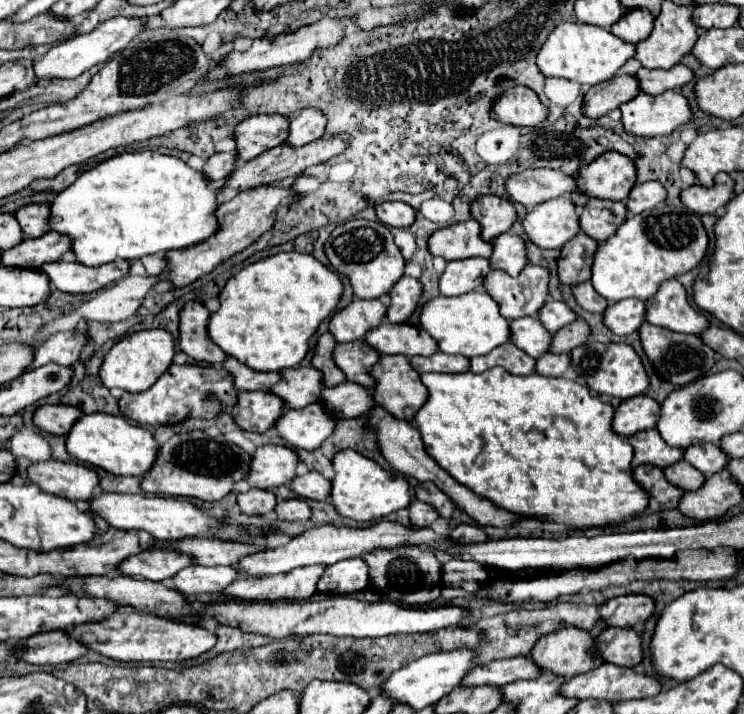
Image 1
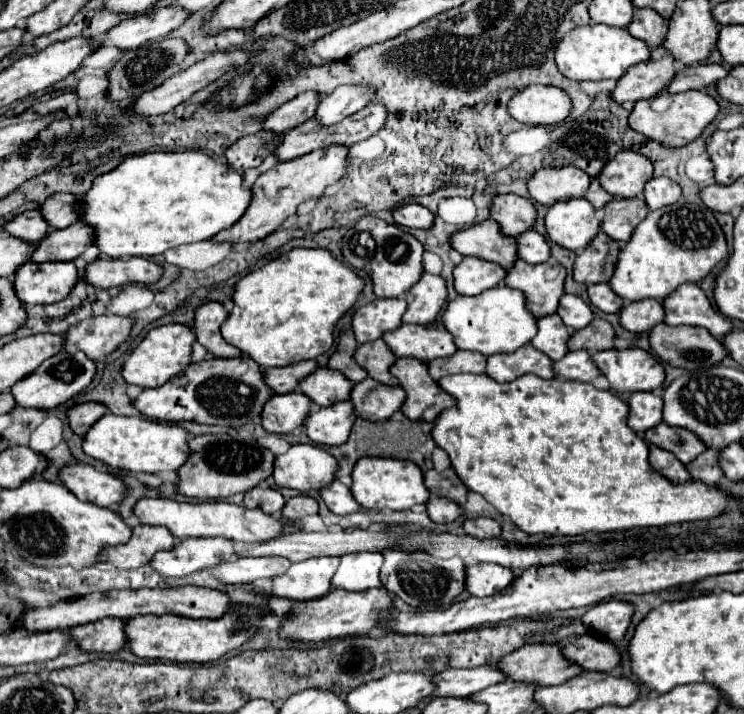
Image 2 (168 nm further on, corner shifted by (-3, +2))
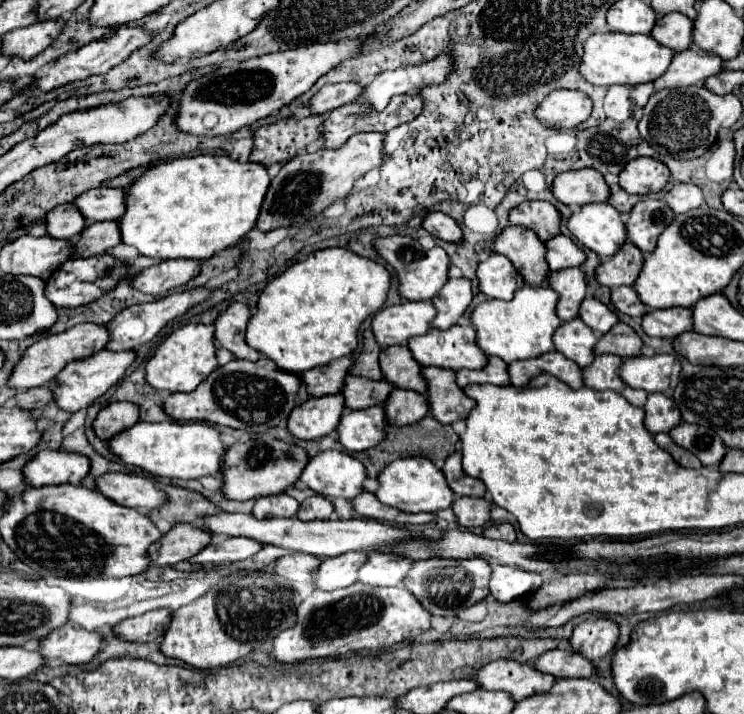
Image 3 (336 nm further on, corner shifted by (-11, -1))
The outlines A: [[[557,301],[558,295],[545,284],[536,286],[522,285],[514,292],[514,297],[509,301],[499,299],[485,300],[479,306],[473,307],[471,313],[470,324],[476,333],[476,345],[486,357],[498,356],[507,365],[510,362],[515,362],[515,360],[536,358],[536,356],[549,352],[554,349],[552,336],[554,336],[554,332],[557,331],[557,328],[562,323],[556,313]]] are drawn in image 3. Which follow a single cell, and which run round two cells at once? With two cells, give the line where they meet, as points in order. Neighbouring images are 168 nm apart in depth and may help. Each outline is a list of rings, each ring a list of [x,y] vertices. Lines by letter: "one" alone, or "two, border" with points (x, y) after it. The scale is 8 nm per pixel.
A: one

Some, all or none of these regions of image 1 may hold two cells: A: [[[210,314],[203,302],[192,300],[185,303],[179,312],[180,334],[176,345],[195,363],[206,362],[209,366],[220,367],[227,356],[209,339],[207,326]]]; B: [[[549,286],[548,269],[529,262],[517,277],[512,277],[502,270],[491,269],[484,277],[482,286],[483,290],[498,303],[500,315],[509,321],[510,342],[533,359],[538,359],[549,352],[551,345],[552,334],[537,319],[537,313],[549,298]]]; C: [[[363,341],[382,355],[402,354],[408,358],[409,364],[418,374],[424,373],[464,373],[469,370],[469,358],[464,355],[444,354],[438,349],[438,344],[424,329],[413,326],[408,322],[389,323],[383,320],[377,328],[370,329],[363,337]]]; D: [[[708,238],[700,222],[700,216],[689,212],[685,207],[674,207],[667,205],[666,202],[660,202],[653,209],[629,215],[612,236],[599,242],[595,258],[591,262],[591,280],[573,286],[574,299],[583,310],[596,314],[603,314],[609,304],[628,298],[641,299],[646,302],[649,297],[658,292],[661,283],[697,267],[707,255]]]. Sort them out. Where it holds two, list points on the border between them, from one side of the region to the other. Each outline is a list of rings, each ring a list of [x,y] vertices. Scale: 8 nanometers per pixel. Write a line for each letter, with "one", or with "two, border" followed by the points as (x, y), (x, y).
A: one
B: two, border (536, 316), (522, 316), (513, 318), (509, 322)
C: two, border (439, 350), (431, 355), (413, 355), (408, 358)
D: two, border (591, 280), (592, 287), (608, 304)

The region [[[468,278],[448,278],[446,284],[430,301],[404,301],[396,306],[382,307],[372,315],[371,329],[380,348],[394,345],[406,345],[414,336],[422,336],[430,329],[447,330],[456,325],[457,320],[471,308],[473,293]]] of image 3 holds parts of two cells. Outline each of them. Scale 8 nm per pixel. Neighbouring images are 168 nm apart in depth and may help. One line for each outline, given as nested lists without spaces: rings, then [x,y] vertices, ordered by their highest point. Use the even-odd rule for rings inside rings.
[[[448,278],[435,297],[430,298],[436,309],[436,316],[430,322],[430,329],[447,330],[471,308],[473,293],[468,278]]]
[[[404,301],[396,306],[382,307],[372,315],[371,329],[380,348],[406,345],[414,336],[430,331],[436,309],[430,301]]]

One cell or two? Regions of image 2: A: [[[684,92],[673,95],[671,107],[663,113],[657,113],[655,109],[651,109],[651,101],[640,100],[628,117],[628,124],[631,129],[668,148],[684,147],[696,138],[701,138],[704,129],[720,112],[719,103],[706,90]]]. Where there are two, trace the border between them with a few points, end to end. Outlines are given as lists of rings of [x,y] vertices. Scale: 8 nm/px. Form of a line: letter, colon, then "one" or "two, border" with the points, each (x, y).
A: one

